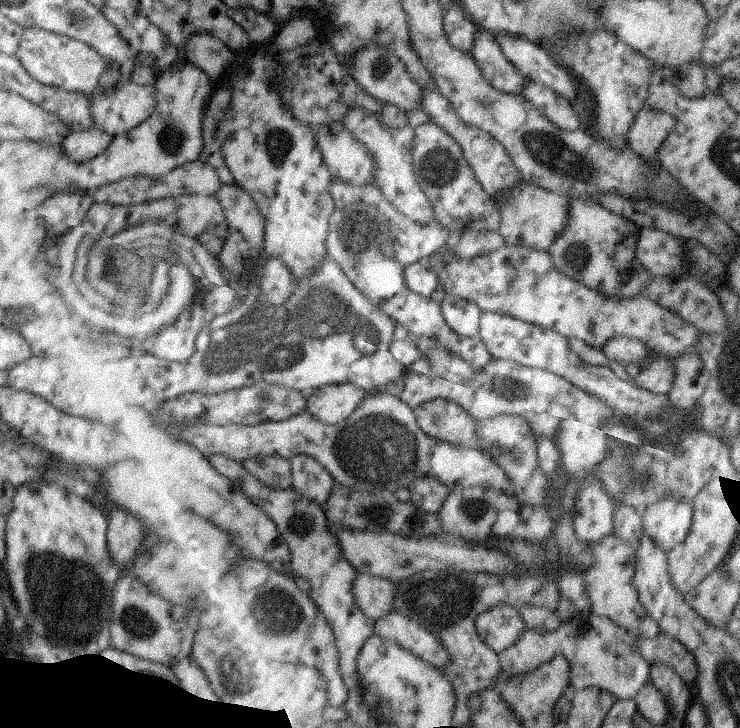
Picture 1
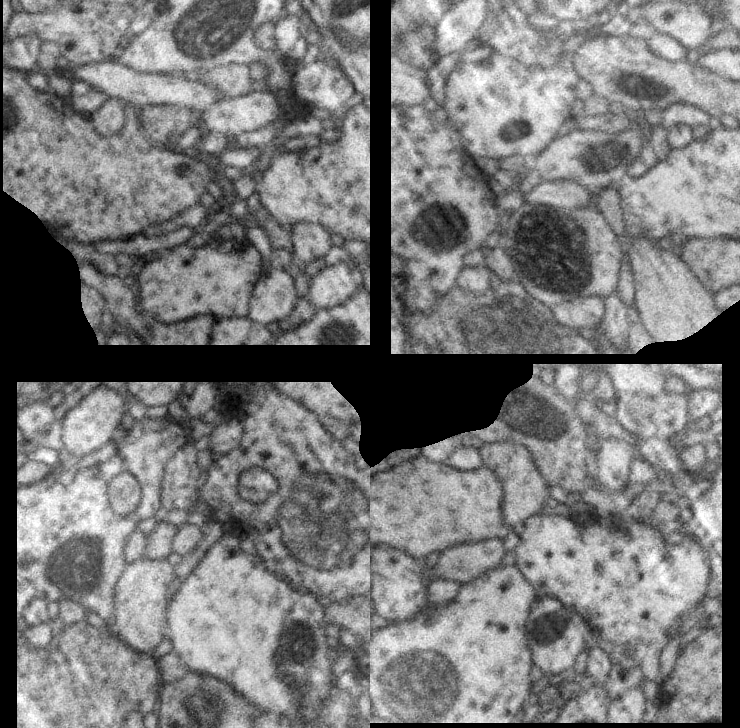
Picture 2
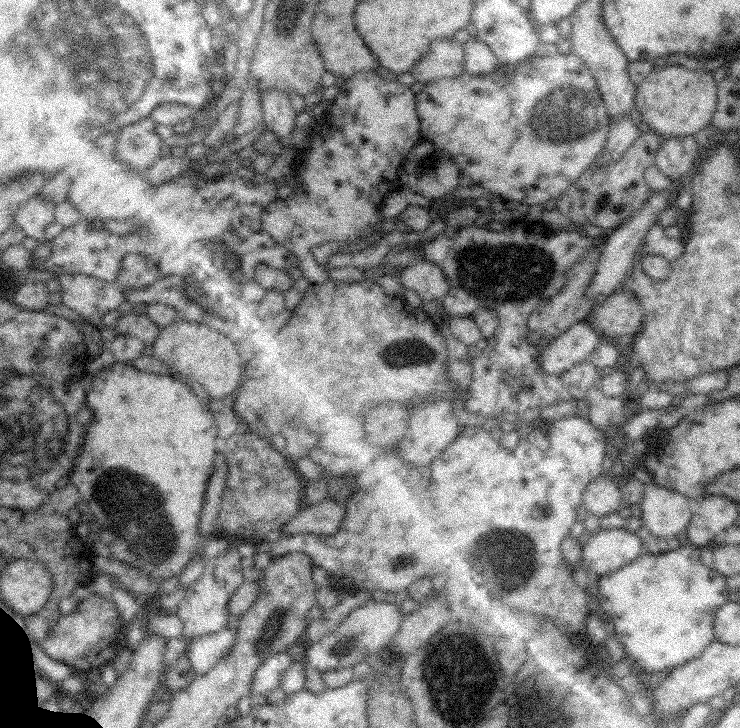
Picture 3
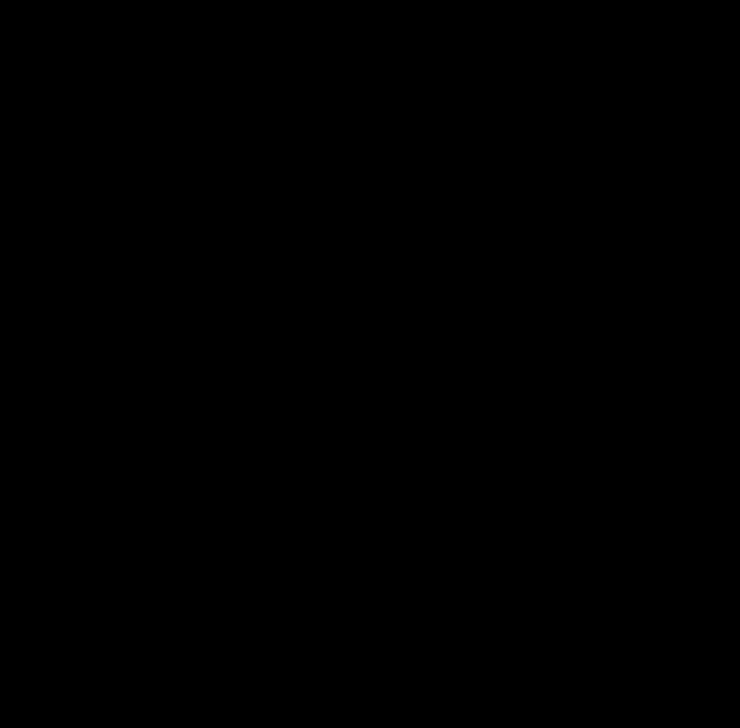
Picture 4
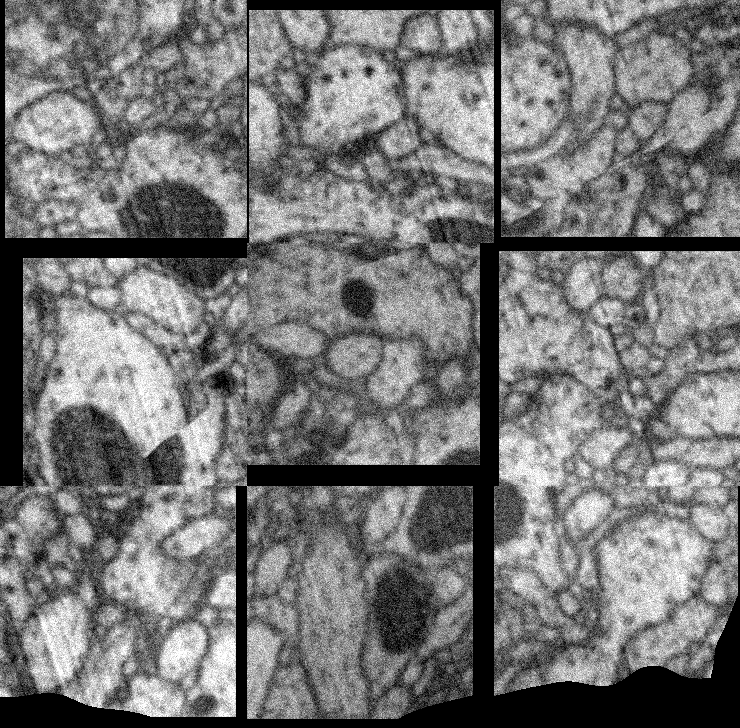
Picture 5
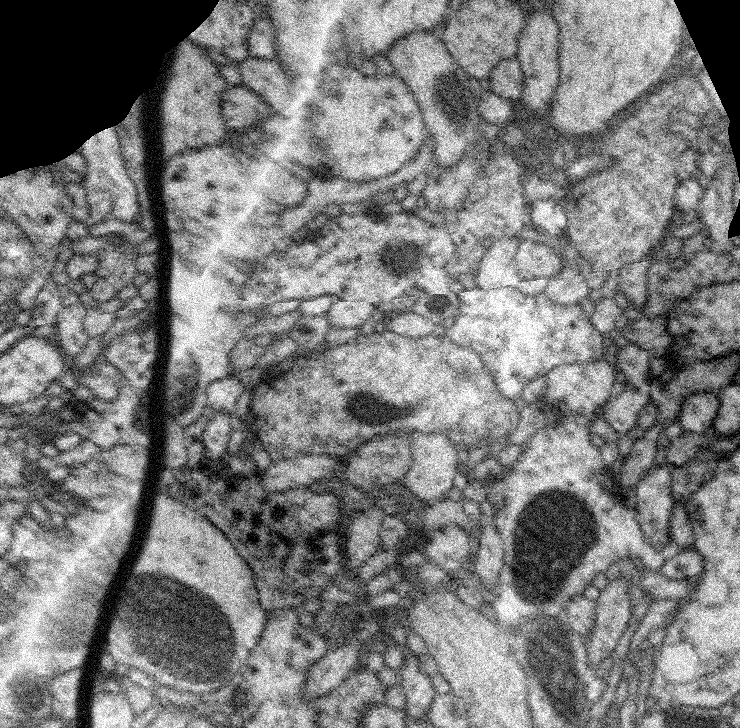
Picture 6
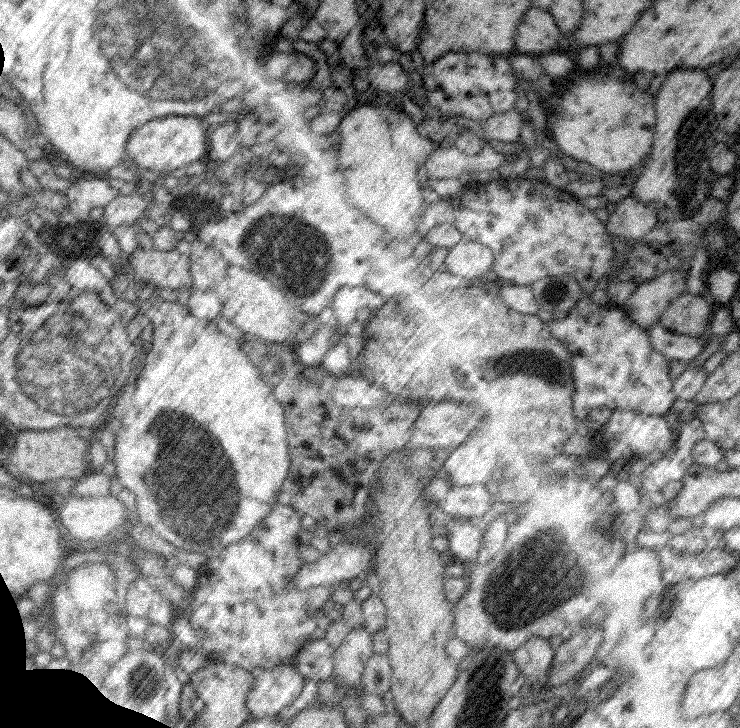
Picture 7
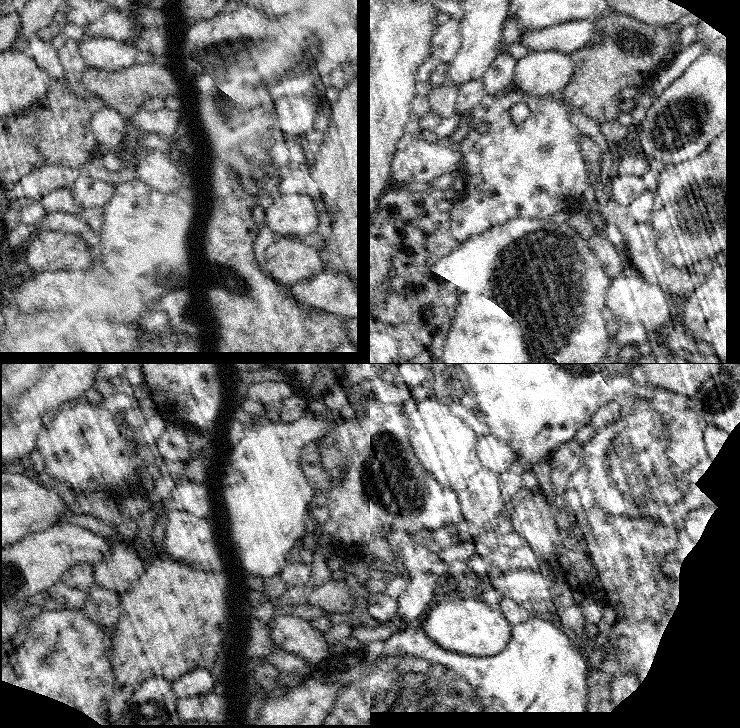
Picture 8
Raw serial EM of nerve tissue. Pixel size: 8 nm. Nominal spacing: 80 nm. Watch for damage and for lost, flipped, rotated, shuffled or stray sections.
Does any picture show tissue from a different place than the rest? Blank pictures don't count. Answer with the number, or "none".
1

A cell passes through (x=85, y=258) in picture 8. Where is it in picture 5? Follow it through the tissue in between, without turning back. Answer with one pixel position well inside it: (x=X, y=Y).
(x=622, y=279)

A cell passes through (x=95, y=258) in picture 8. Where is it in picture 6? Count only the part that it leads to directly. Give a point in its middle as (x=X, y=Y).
(x=566, y=289)

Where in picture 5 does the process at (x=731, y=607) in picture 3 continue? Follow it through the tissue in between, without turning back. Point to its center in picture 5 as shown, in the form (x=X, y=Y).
(x=714, y=589)

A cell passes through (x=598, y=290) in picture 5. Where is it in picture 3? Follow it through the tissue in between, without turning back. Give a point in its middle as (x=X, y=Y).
(x=576, y=346)

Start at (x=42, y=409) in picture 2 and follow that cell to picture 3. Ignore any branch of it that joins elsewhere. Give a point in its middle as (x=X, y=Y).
(x=138, y=144)

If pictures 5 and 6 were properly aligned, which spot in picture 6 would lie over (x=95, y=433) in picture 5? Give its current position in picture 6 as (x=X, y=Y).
(x=147, y=595)

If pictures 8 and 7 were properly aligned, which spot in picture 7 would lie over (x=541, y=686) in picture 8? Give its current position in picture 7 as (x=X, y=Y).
(x=81, y=118)

